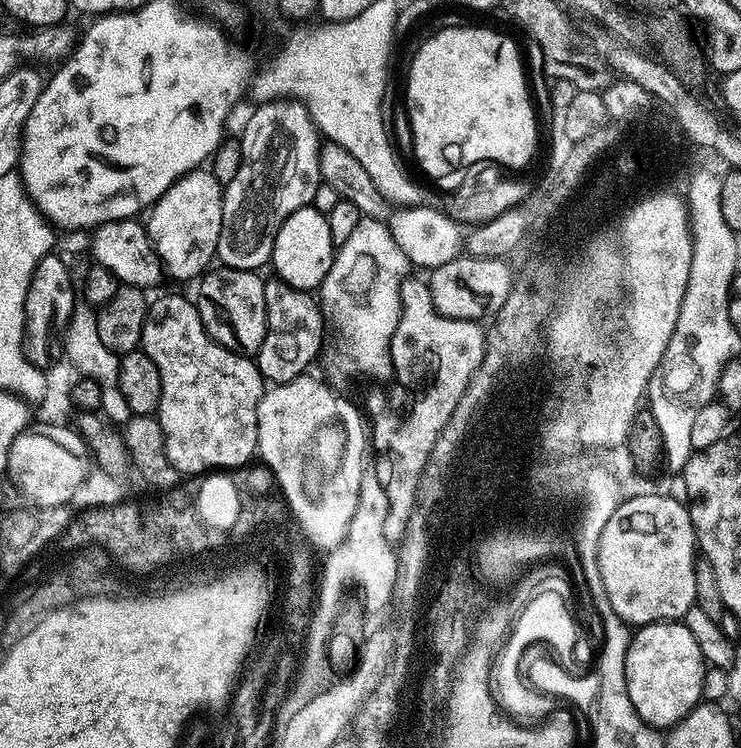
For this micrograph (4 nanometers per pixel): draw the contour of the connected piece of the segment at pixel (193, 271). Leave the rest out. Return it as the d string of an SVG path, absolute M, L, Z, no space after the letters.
M210 170L186 173L152 205L147 213L146 231L167 275L169 272L176 280L195 281L216 260L223 205L224 188Z

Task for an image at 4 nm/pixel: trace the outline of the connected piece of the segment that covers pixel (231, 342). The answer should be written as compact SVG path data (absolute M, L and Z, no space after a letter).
M216 266L199 277L200 289L197 290L196 296L194 295L196 309L209 338L226 350L249 358L255 357L257 350L262 346L262 338L266 338L268 333L264 297L266 280L260 275L256 270Z

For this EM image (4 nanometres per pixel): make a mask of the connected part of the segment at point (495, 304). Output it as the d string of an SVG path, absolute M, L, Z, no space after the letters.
M461 254L456 259L431 269L427 277L432 301L444 316L459 320L483 321L483 316L495 317L502 309L514 285L512 268L507 259L498 256L470 256Z

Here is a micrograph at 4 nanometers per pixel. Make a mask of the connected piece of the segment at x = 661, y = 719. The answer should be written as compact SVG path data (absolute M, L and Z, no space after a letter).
M661 622L659 624L645 624L637 627L632 632L632 641L626 650L626 690L630 690L630 702L634 702L634 710L638 714L638 718L647 724L649 728L655 730L671 730L676 723L682 718L686 718L686 714L690 714L690 710L695 708L702 700L702 682L705 670L704 656L698 650L698 642L694 642L694 638L690 634L690 630L686 630L683 622Z

